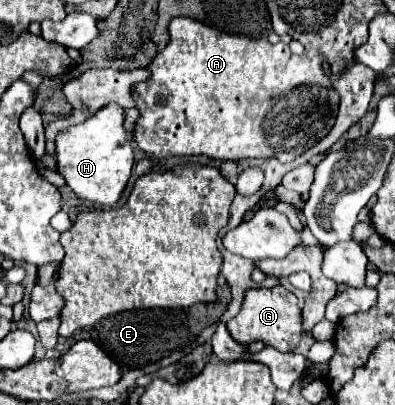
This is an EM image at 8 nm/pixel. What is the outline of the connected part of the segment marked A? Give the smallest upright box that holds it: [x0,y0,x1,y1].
[133,16,339,160]

